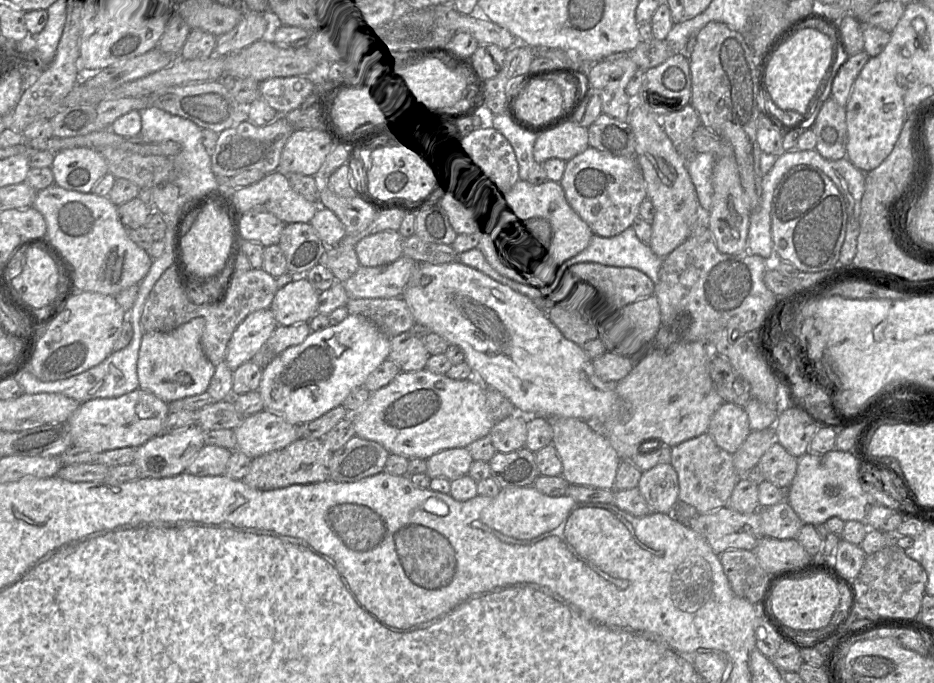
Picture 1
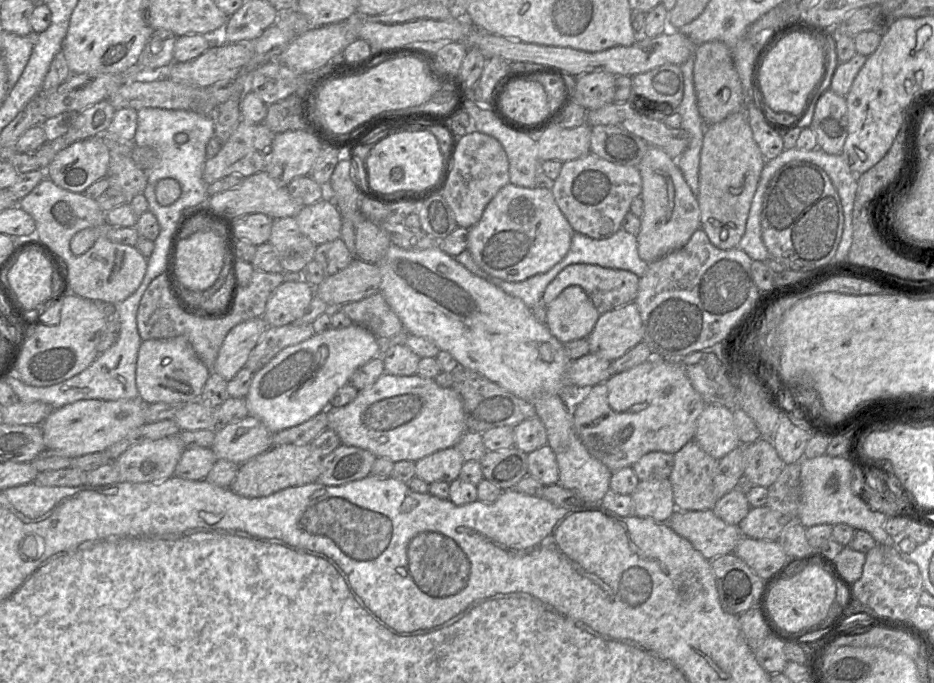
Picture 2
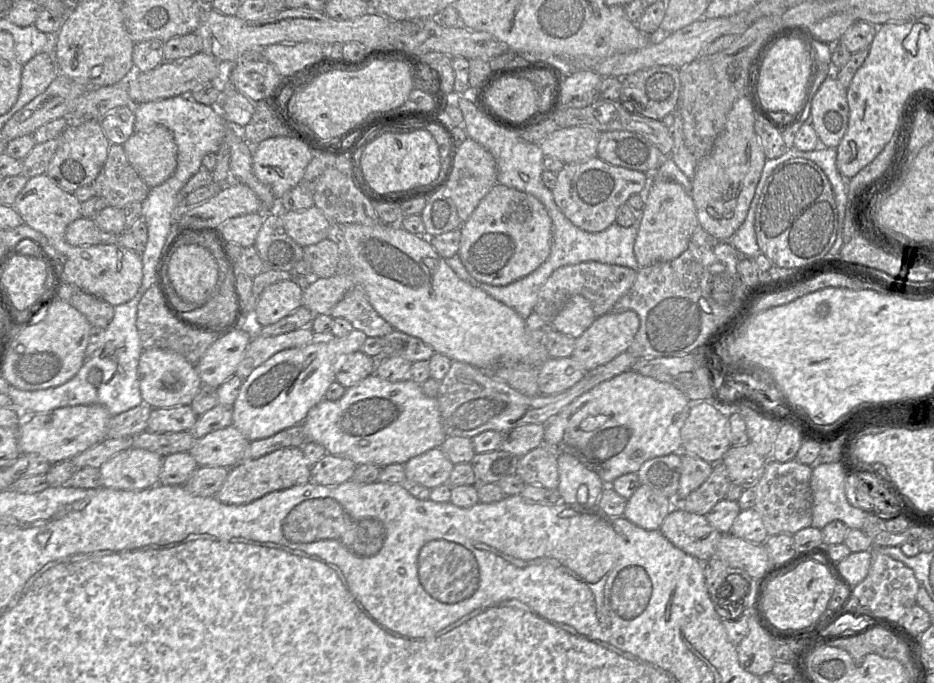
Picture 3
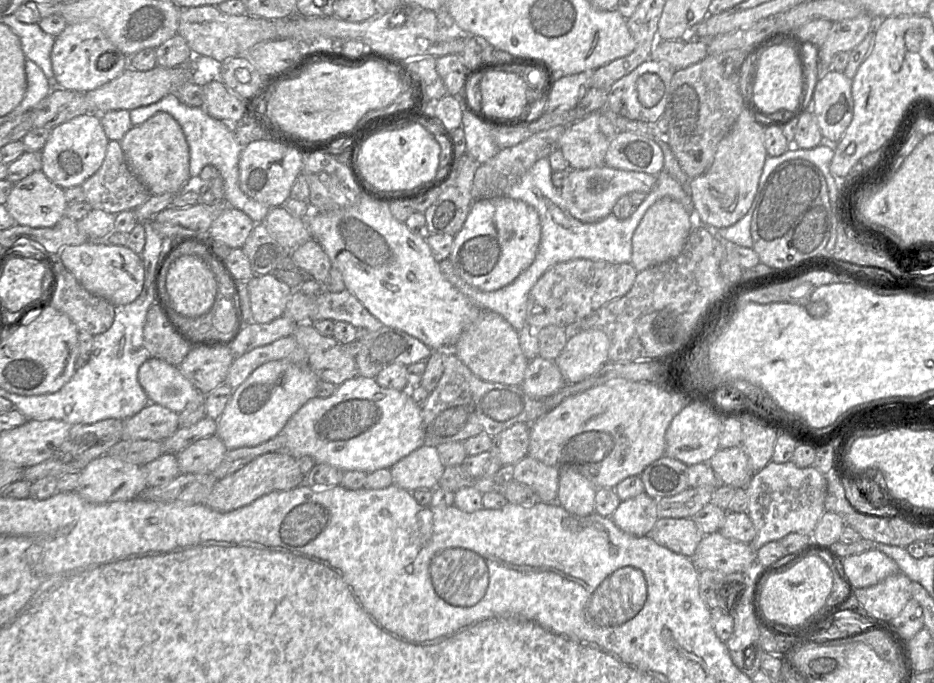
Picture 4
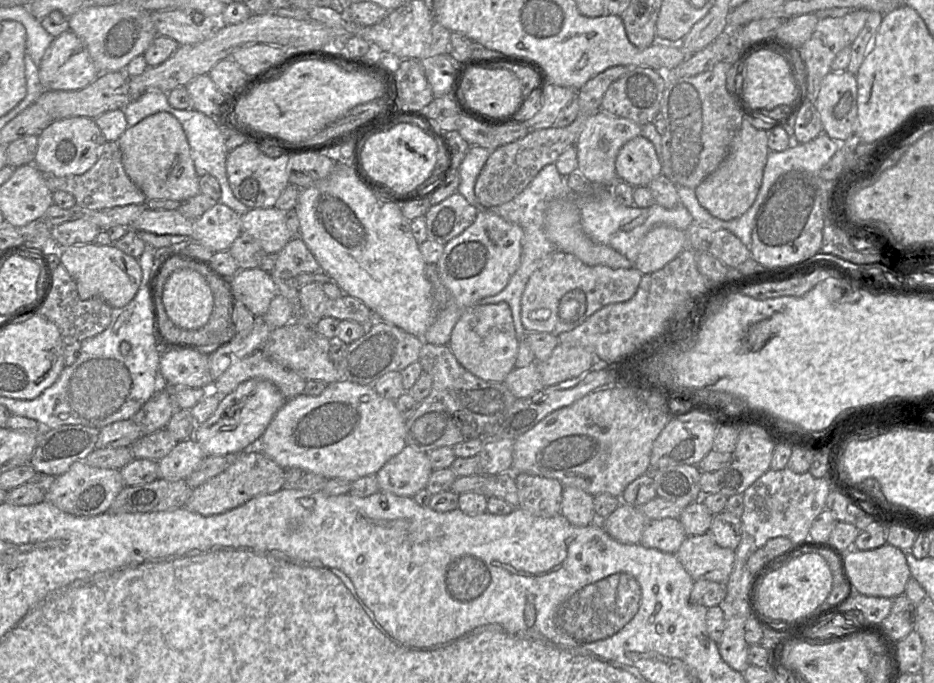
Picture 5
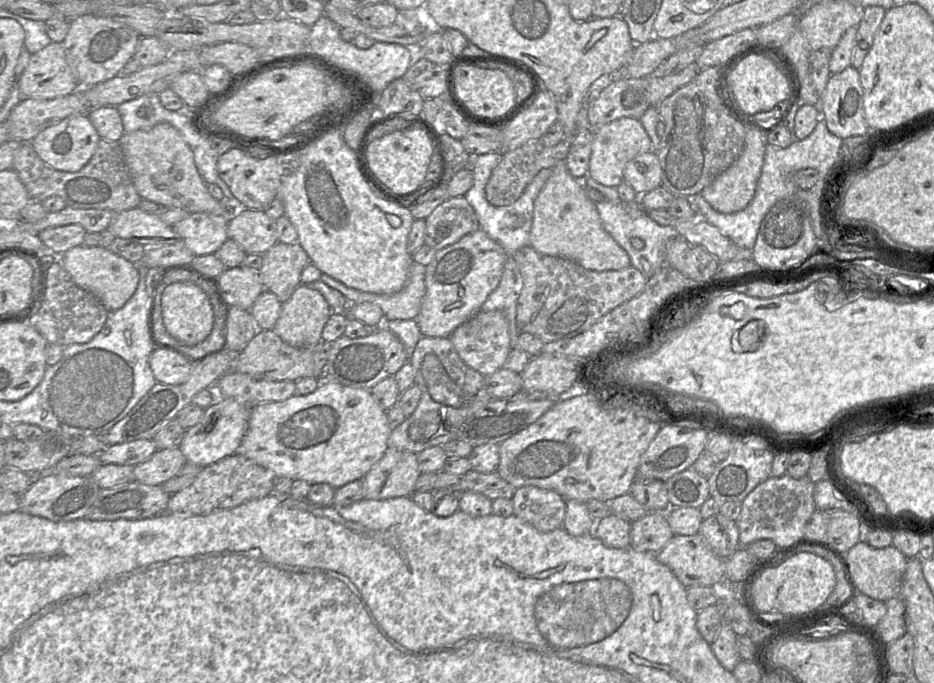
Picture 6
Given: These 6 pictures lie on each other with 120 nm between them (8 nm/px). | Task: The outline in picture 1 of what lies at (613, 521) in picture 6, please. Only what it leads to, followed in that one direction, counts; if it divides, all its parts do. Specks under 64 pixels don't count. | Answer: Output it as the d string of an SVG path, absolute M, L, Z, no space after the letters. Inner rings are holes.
M658 464L653 468L642 472L637 489L646 500L650 512L671 513L678 501L678 478L677 473L669 464Z

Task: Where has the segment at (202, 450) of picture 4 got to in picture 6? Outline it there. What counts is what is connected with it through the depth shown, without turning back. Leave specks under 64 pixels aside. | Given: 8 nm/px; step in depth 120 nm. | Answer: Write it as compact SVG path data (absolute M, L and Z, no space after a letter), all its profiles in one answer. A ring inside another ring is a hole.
M179 448L157 450L150 458L134 466L134 481L162 485L187 463Z

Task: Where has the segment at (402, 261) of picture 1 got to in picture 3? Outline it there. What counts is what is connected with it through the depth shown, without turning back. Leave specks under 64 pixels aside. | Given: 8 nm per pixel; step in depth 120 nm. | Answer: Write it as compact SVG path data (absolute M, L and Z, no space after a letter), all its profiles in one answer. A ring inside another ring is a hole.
M352 273L318 278L303 290L302 306L308 308L315 316L329 314L345 294L355 286Z

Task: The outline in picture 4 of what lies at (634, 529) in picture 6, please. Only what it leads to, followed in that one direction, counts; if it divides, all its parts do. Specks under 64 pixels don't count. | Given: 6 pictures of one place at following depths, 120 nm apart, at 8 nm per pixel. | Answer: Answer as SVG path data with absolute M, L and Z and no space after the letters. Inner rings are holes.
M658 518L648 536L659 545L692 558L704 535L692 518Z

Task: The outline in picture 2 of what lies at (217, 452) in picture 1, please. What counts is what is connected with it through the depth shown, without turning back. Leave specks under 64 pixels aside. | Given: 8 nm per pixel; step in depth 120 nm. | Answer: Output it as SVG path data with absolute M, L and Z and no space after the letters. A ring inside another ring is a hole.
M212 448L184 449L174 476L189 480L205 479L217 460Z

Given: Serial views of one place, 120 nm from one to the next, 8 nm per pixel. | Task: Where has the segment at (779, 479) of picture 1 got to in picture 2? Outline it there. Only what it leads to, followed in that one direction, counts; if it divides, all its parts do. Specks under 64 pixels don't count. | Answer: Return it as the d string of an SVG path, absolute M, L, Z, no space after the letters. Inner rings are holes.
M769 438L744 446L744 474L754 486L769 487L782 472L784 462Z

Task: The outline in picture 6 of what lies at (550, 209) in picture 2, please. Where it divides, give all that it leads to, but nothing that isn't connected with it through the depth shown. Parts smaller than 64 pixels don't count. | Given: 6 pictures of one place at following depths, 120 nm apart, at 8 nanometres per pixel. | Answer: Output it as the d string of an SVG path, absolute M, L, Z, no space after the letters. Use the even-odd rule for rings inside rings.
M481 229L462 237L450 246L437 250L432 262L426 266L426 293L416 318L422 336L450 337L458 326L481 311L483 303L499 285L508 258L504 248Z

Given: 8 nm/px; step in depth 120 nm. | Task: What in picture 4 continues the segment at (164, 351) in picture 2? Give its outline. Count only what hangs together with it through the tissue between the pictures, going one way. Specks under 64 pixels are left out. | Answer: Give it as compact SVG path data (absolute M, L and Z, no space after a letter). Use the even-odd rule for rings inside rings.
M150 357L138 370L138 382L151 403L173 412L182 412L186 405L201 395L178 367Z

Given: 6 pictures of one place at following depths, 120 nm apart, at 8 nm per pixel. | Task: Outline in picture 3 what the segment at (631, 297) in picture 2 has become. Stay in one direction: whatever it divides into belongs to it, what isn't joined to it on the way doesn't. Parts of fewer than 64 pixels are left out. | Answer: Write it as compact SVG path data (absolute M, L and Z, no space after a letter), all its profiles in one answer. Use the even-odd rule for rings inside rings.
M596 261L559 267L541 287L533 312L550 324L571 297L582 295L589 300L596 317L600 317L610 312L615 303L632 287L636 275L637 271L632 268Z

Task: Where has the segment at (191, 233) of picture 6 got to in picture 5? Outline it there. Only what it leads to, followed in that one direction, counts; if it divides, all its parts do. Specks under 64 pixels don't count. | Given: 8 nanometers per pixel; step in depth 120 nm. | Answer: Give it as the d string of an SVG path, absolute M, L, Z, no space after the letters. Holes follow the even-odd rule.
M217 202L193 221L192 239L211 252L228 251L242 233L241 216Z

